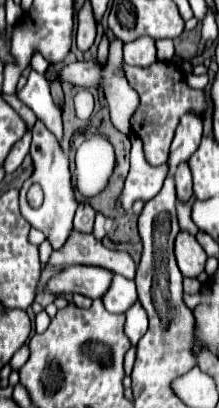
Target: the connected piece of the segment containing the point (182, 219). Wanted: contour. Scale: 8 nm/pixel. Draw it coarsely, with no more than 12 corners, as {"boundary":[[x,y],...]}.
{"boundary":[[194,198],[186,204],[178,204],[178,222],[180,230],[196,234],[198,228],[190,220],[190,208],[194,206]]}

